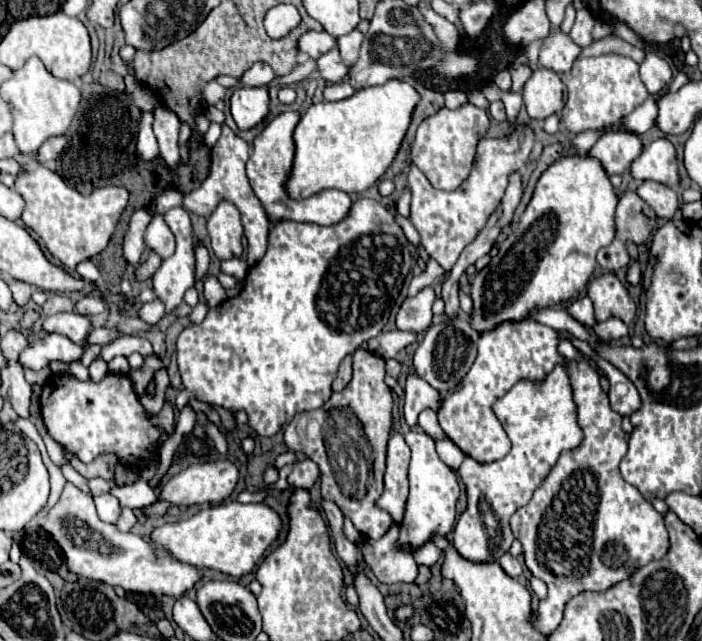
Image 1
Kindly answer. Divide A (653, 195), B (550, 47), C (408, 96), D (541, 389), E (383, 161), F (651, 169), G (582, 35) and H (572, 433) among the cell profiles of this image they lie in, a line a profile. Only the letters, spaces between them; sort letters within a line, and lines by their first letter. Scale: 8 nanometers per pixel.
A
B
C E
D H
F
G

